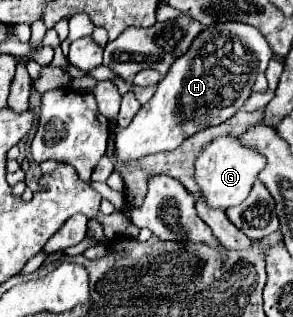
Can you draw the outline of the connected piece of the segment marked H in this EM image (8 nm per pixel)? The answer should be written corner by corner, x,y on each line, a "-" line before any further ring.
229,21
205,27
189,51
171,65
165,79
159,81
155,95
133,117
131,125
117,129
117,161
131,163
145,155
173,151
183,143
183,139
203,127
219,125
231,119
249,99
257,75
267,69
273,57
275,53
271,51
267,39
251,25

